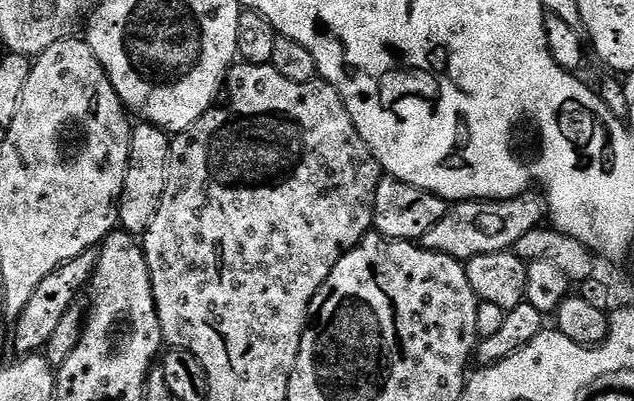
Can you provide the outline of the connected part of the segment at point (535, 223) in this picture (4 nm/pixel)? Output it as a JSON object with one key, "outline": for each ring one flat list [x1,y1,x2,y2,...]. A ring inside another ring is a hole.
{"outline":[[520,196,499,200,494,203,495,210,490,210,490,205,474,204,464,201,456,205,452,212,444,213,439,219,438,229,443,230,443,242,446,253,460,260,479,258,482,254,499,254,502,250,510,251,525,236,525,232,540,229,542,218,545,218,545,202,542,197,527,198],[483,206,483,207,479,207]]}

